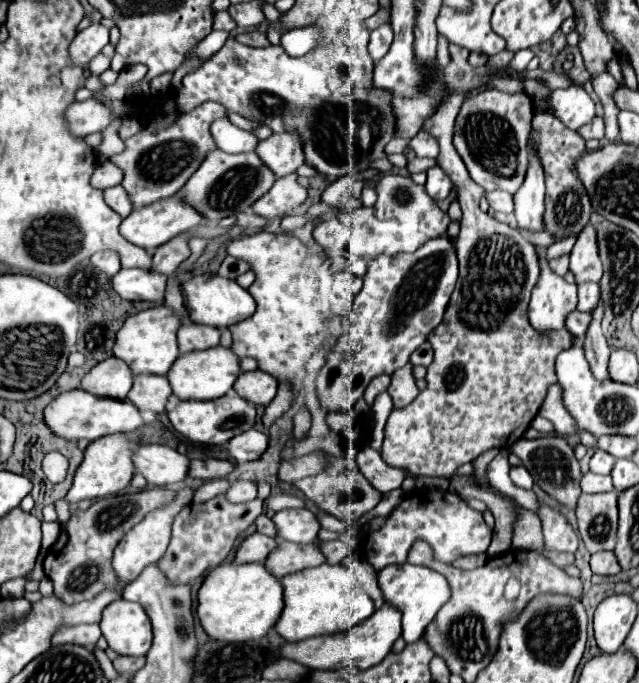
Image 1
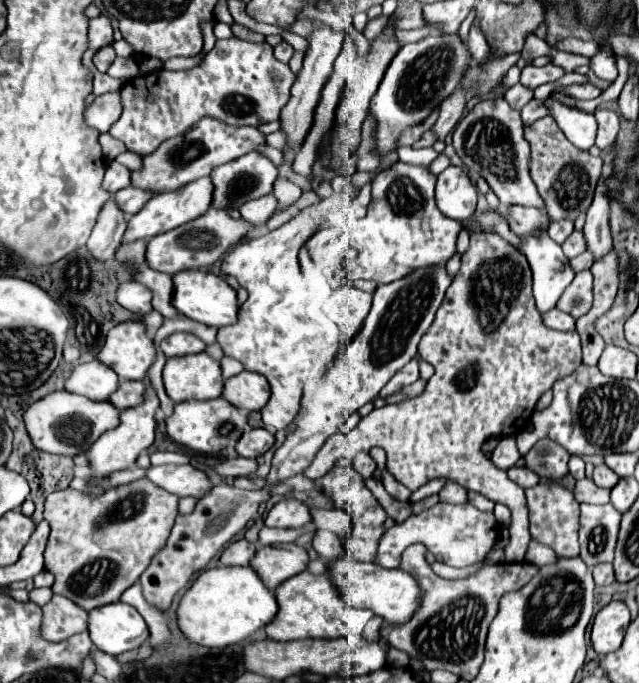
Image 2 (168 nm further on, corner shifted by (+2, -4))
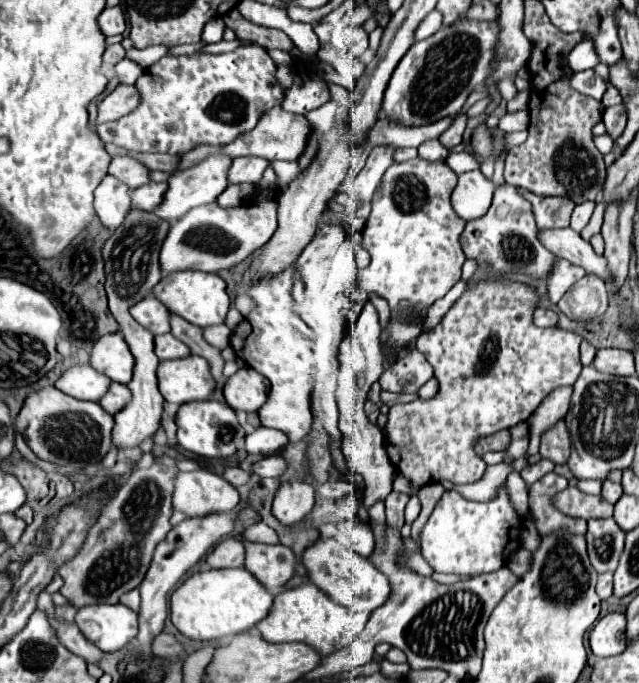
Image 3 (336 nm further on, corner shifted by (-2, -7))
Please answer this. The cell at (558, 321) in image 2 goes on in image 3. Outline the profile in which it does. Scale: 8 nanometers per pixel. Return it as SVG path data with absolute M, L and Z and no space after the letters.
M538 307L534 313L534 323L538 327L556 327L558 325L558 313L548 307Z

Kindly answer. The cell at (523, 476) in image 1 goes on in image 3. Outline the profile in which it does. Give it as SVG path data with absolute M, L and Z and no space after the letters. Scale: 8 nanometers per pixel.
M542 459L542 461L538 461L536 465L528 465L526 469L522 469L520 471L520 475L522 475L522 479L528 483L528 485L532 485L532 483L536 483L536 481L540 481L546 473L550 473L554 469L554 463L548 463L546 459Z

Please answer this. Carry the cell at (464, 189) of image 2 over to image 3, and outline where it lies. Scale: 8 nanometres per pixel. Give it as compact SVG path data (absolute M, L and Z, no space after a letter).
M478 169L458 175L458 183L452 191L452 209L466 221L482 217L494 193L494 185Z

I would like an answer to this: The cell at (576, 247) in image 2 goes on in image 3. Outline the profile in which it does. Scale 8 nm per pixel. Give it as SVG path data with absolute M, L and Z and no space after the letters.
M600 203L600 205L596 205L590 223L582 229L582 233L580 233L582 239L590 239L594 233L600 233L600 227L602 227L602 215L604 215L604 205Z

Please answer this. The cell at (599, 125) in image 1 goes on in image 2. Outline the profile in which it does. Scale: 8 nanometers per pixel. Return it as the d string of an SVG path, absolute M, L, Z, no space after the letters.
M596 110L596 122L598 122L596 146L608 150L614 144L616 134L620 130L620 116L614 110Z

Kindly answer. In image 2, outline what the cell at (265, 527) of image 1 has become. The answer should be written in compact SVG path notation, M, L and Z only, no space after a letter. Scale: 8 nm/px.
M310 520L310 524L306 524L306 528L298 528L298 530L292 530L292 528L282 530L282 528L268 528L268 526L264 526L260 530L260 544L270 546L270 544L280 544L280 542L294 542L298 536L302 536L304 532L310 532L314 528L316 526L314 526L312 520Z

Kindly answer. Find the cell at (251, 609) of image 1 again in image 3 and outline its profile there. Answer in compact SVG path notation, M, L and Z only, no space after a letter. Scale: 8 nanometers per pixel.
M244 567L210 569L188 577L170 599L170 617L174 627L196 641L216 641L238 635L260 623L272 609L274 595Z

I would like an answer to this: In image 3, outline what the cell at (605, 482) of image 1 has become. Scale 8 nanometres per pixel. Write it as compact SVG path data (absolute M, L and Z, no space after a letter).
M568 487L558 495L558 509L566 515L582 519L602 519L612 517L612 505L600 495L590 495L578 487Z

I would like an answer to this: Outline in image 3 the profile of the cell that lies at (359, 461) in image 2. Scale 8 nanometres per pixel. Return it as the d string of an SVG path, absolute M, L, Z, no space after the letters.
M366 301L358 321L348 327L348 333L340 345L340 377L338 377L338 409L340 409L340 429L344 433L344 455L354 471L364 477L366 483L366 503L374 503L376 499L386 497L392 491L392 467L386 459L386 451L382 451L382 431L374 425L366 413L362 395L370 391L372 383L382 375L382 349L380 349L382 327L378 323L378 311L370 301Z

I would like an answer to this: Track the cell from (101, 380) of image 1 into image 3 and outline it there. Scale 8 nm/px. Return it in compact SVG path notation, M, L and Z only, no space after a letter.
M76 365L70 367L58 381L56 387L70 397L86 399L86 401L100 401L102 395L110 389L112 379L98 373L92 365Z

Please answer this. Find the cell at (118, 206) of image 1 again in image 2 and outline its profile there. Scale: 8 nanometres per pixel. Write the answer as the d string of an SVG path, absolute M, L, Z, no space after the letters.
M128 186L128 188L118 190L114 194L114 198L126 216L134 216L152 198L152 192L142 192L142 188Z

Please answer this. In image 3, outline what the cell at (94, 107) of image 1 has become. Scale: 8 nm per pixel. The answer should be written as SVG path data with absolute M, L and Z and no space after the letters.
M118 85L100 105L98 105L98 119L96 123L106 123L106 121L116 121L124 117L126 113L134 111L138 105L138 91L134 85Z

